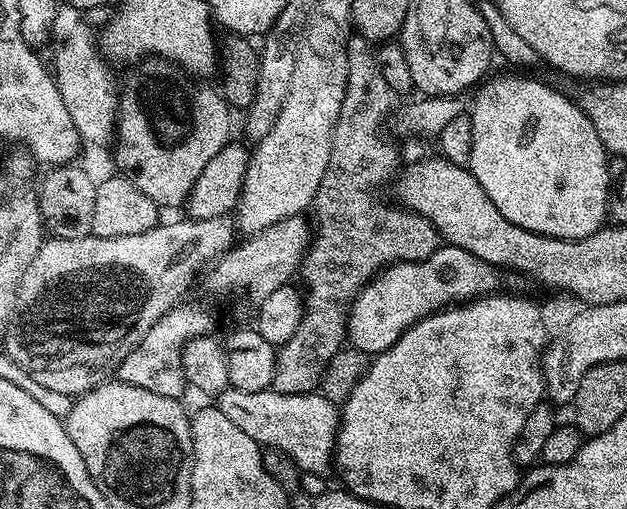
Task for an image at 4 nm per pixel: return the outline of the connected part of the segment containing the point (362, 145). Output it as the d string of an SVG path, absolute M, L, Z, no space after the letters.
M357 34L351 35L346 41L346 58L348 60L346 93L340 106L340 118L334 127L328 170L324 170L320 190L312 205L314 216L312 215L310 247L306 249L300 267L300 280L302 276L303 284L301 287L304 289L302 321L300 326L296 326L296 334L292 334L289 342L277 349L278 361L272 388L273 391L284 394L313 392L321 385L328 362L347 343L346 320L350 317L350 305L373 276L377 276L390 264L400 263L401 260L416 262L428 258L436 254L436 250L440 247L438 231L430 220L425 220L415 212L407 212L393 203L385 204L378 197L378 191L389 180L391 183L395 179L400 168L398 148L386 137L386 115L390 112L392 93L388 82L384 82L384 77L380 75L380 69L376 66L371 41Z

